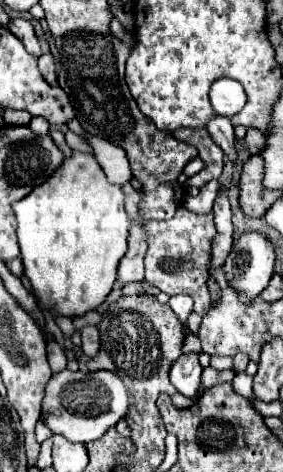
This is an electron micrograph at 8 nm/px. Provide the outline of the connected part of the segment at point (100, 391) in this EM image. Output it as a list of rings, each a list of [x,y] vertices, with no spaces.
[[[61,370],[51,376],[45,386],[41,420],[49,426],[53,434],[65,436],[69,442],[91,442],[101,438],[105,430],[115,426],[121,418],[125,418],[129,410],[129,396],[125,384],[109,370],[99,372],[71,372]]]

